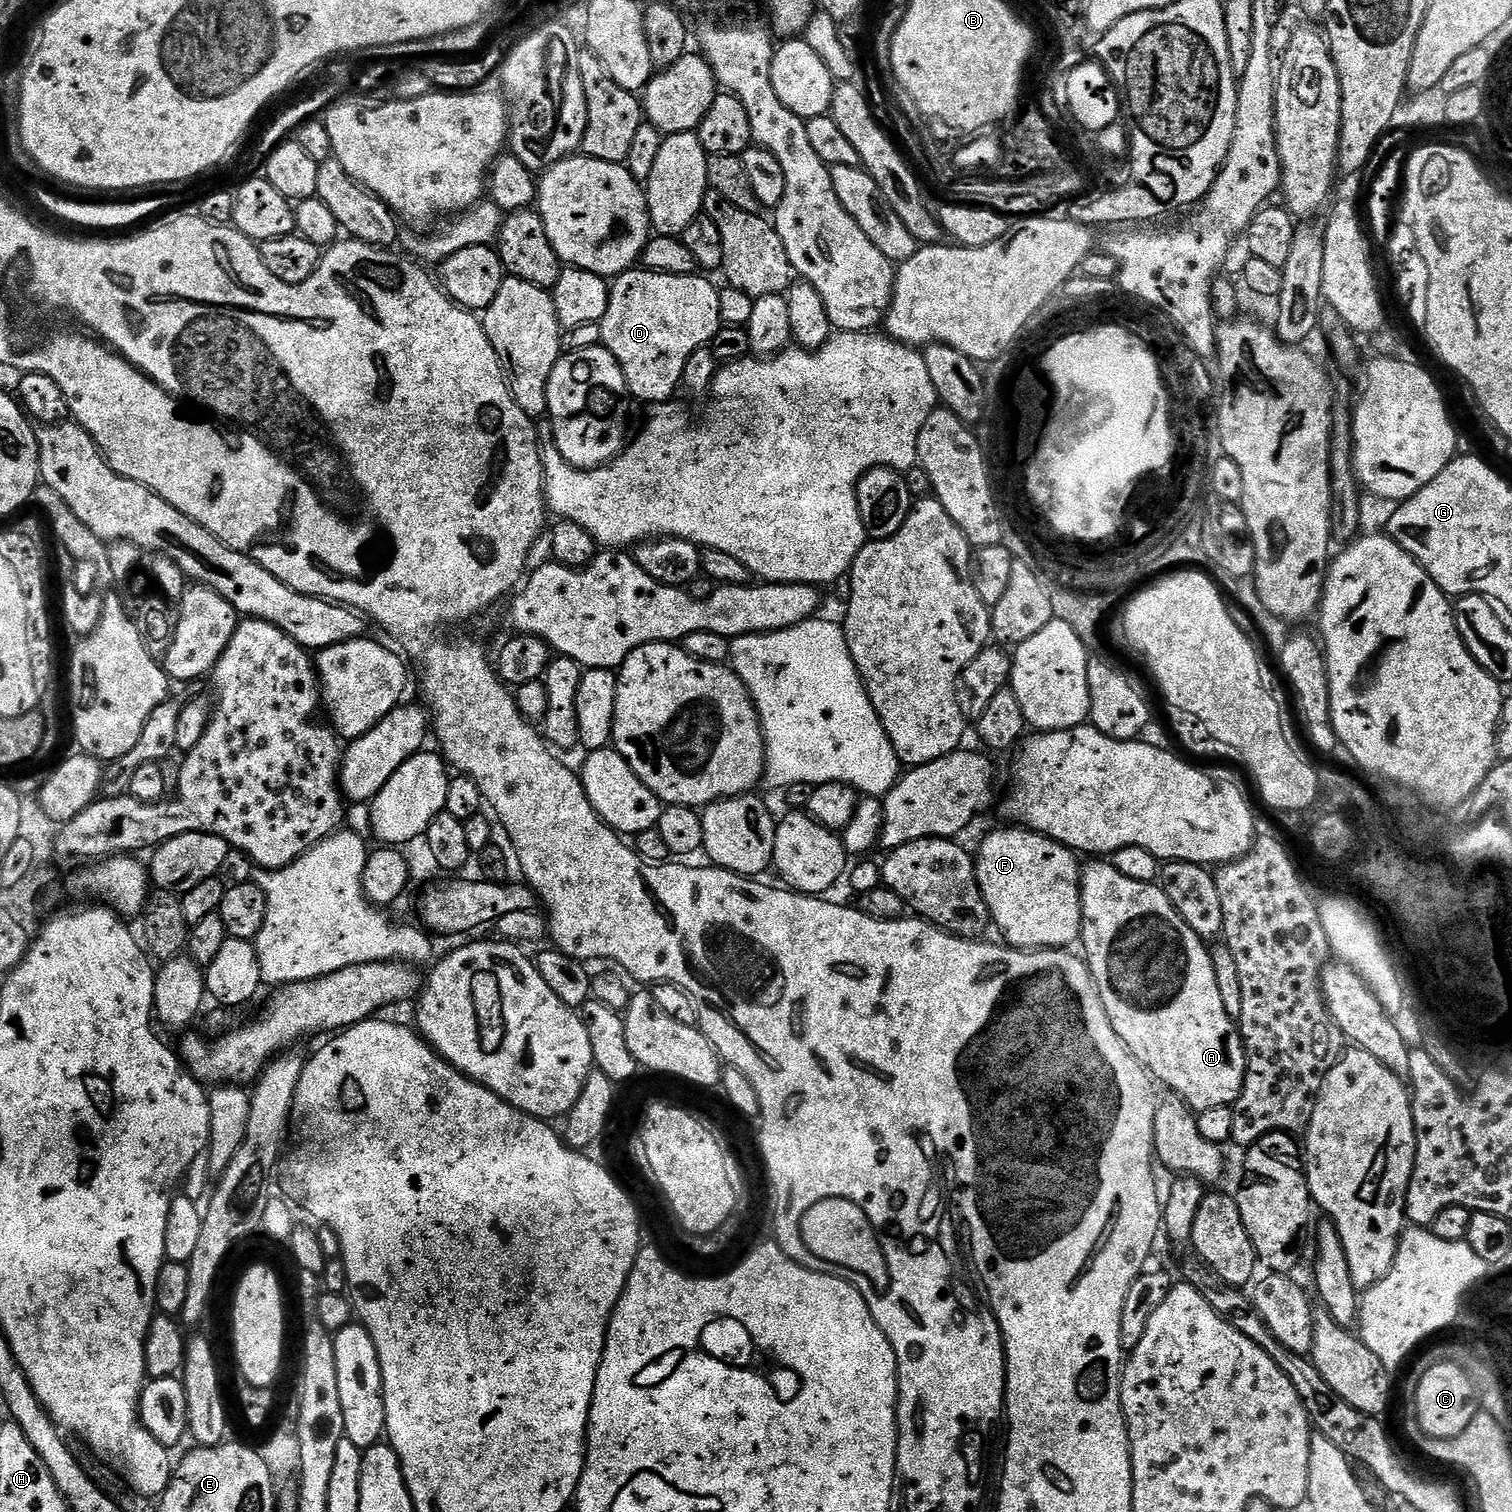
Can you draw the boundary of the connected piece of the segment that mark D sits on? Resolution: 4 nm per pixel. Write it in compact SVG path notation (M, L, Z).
M636 271L622 272L611 281L610 306L606 306L606 314L599 322L600 344L619 362L629 393L635 399L637 396L649 406L655 406L673 399L676 388L678 392L681 387L680 379L682 370L686 370L686 358L690 358L694 350L711 345L721 329L718 314L719 291L704 274L675 276L665 272Z

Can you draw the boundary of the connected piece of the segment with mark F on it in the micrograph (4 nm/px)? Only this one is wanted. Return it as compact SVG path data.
M1004 826L1008 828L1000 828L997 832L992 832L980 844L980 849L975 849L974 859L976 862L976 877L978 878L978 886L982 890L982 898L988 907L988 914L991 923L996 924L996 928L1001 932L1003 943L1021 950L1035 950L1038 948L1062 948L1067 949L1072 943L1079 941L1082 936L1082 925L1084 915L1082 914L1082 906L1080 905L1080 874L1082 864L1077 853L1072 849L1062 846L1058 842L1054 842L1049 836L1043 836L1040 832L1033 832L1030 828L1023 826Z

